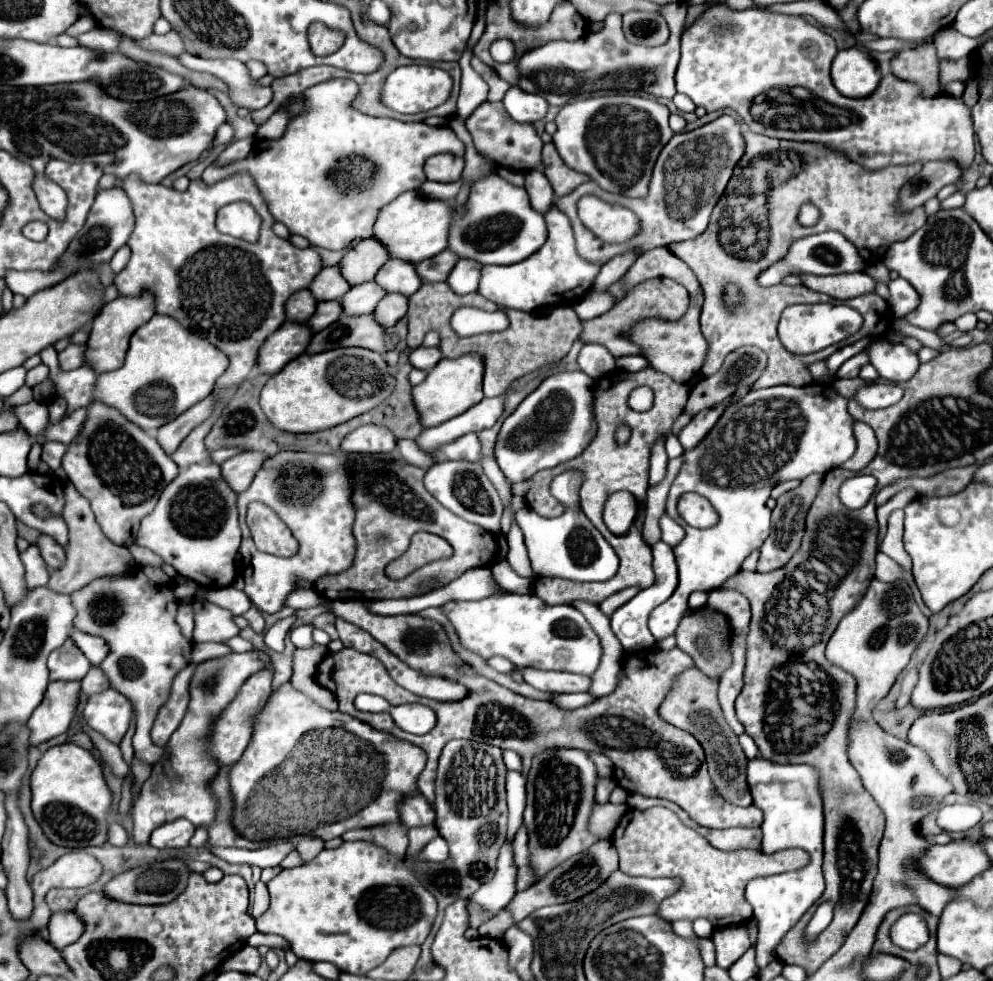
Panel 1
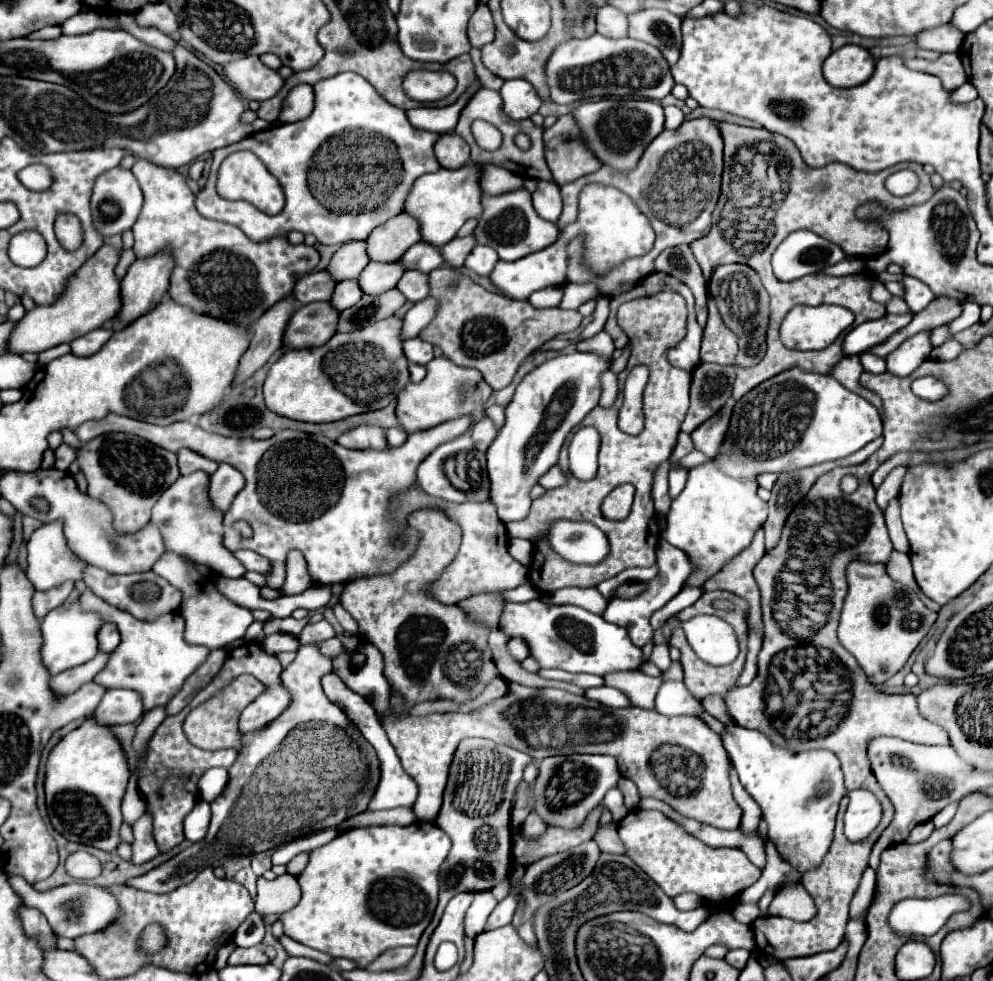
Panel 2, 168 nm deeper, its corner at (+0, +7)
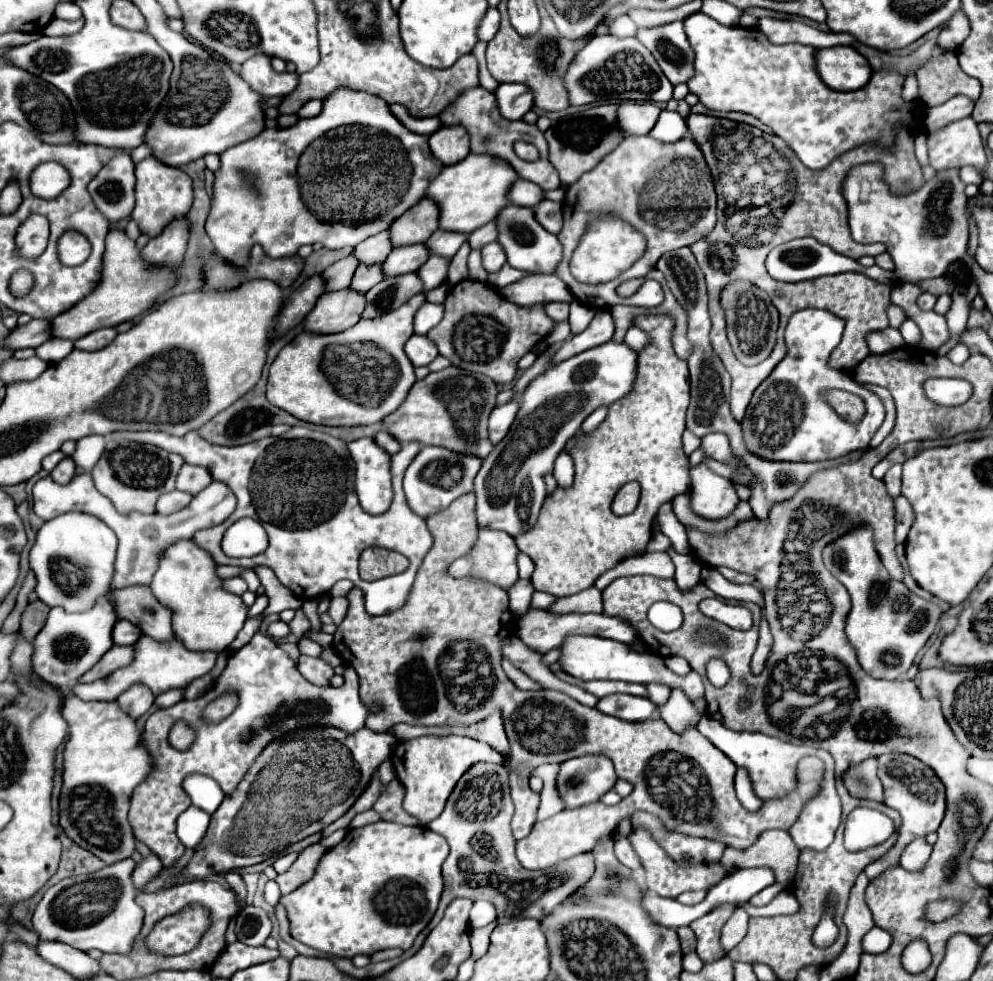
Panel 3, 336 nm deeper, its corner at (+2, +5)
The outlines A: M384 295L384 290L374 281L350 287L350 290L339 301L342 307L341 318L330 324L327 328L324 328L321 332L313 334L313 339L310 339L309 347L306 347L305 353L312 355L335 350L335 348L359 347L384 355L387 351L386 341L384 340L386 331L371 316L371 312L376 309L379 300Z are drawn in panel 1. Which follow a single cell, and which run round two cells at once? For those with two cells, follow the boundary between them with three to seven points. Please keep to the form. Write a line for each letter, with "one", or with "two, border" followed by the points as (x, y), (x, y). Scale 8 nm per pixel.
A: two, border (370, 314), (355, 315), (341, 315)

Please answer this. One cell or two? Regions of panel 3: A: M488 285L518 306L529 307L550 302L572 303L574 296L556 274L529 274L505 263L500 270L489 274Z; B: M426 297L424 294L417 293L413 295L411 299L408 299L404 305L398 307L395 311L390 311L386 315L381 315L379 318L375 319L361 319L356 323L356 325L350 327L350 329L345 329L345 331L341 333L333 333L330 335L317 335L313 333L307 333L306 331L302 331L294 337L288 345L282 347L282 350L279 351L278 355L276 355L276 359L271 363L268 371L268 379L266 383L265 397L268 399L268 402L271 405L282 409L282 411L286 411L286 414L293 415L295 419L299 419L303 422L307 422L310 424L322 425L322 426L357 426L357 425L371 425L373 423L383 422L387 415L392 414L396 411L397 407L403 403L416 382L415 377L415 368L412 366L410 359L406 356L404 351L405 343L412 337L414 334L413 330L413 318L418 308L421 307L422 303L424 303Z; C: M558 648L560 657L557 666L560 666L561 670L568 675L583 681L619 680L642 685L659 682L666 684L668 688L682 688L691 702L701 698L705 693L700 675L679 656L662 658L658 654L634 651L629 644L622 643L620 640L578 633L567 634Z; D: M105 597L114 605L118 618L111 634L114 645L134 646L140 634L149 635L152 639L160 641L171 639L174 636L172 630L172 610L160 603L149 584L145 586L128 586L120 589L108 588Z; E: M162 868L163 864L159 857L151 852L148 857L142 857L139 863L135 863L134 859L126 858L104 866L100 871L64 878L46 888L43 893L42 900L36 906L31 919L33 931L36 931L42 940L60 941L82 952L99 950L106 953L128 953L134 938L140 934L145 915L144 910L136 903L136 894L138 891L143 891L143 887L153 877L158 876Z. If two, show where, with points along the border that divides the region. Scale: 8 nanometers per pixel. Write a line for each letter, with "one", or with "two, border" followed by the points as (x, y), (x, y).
A: two, border (529, 274), (513, 282), (498, 289)
B: one
C: two, border (664, 658), (664, 663), (679, 675), (685, 675), (692, 670)
D: two, border (118, 619), (129, 620), (142, 633)
E: two, border (136, 863), (132, 868), (130, 877), (138, 890)

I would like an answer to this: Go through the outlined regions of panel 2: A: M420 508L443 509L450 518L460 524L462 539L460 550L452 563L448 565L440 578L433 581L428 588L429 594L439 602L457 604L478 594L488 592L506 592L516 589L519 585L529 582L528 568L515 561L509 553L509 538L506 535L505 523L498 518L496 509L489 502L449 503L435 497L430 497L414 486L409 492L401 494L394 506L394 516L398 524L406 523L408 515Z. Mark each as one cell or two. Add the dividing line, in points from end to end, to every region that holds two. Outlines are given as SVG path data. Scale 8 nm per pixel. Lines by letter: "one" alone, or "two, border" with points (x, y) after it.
A: one

